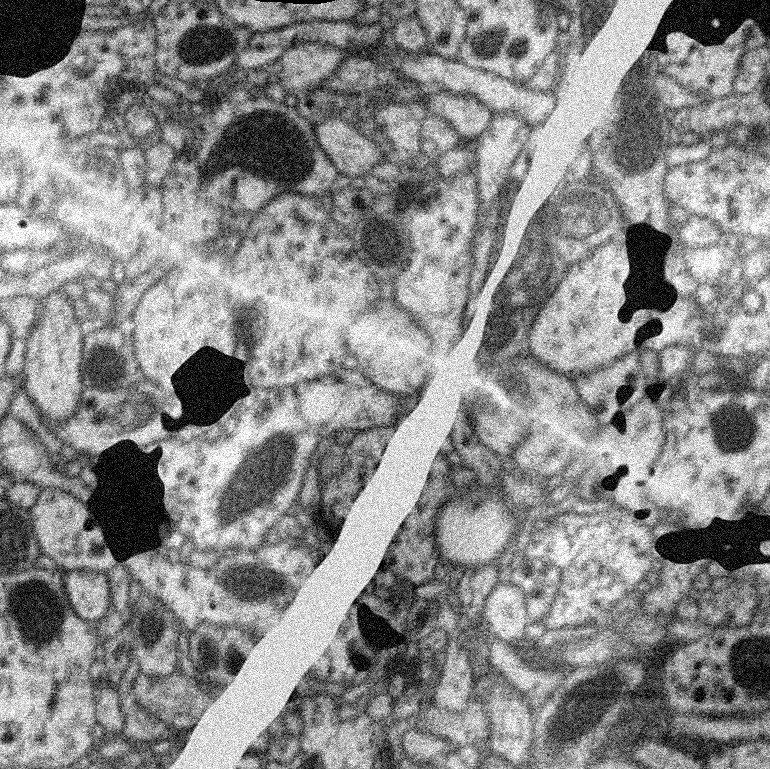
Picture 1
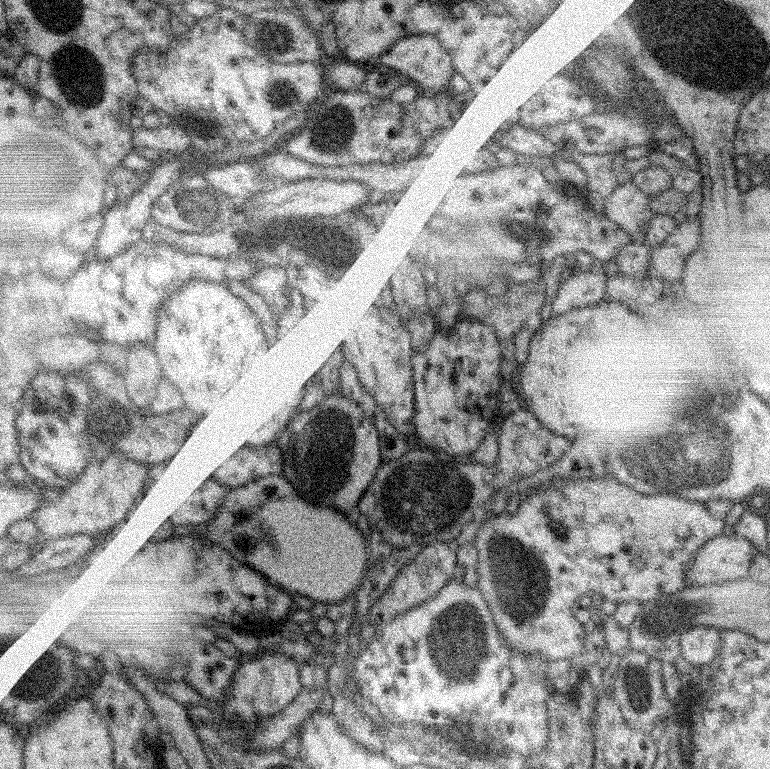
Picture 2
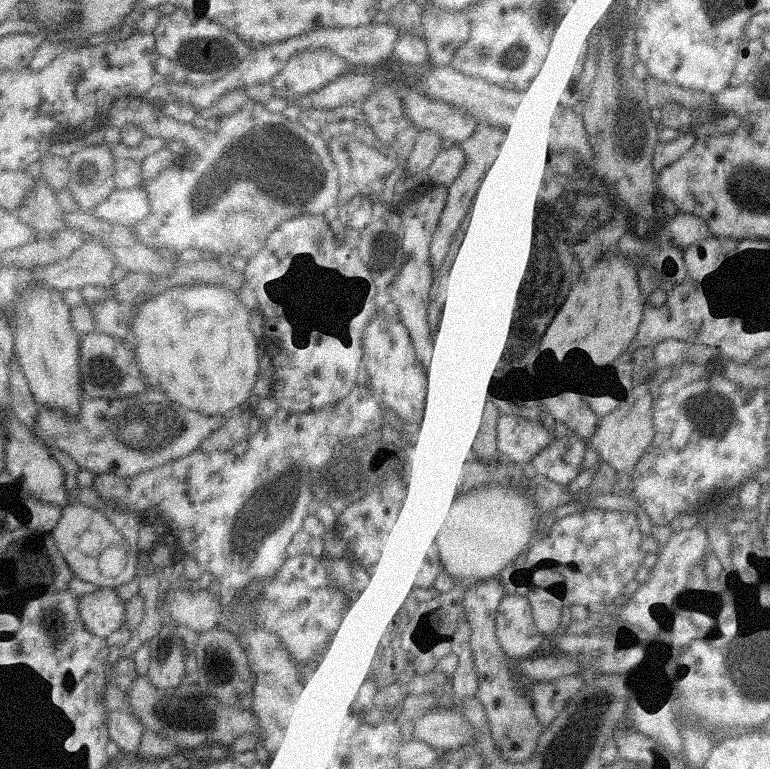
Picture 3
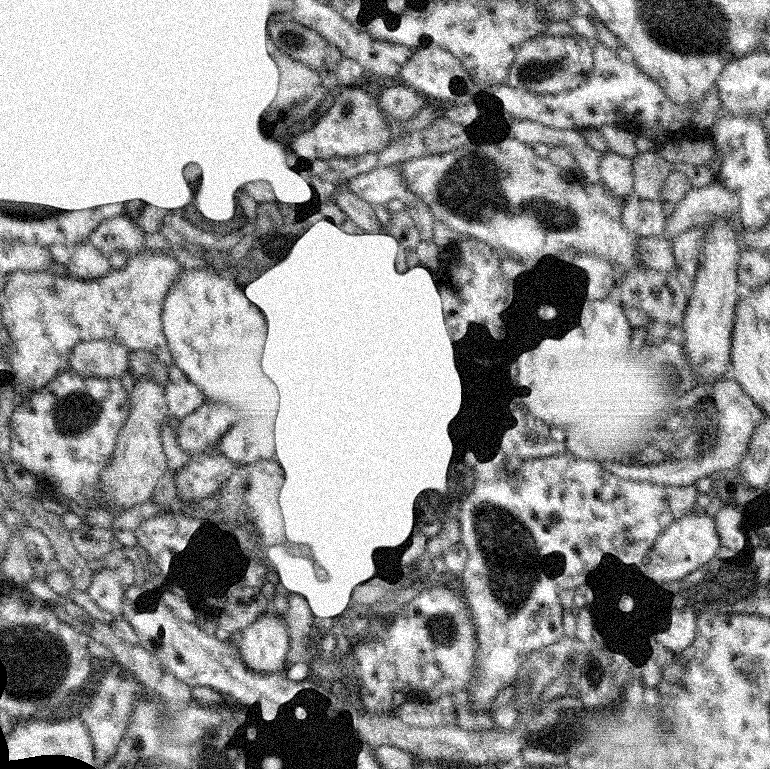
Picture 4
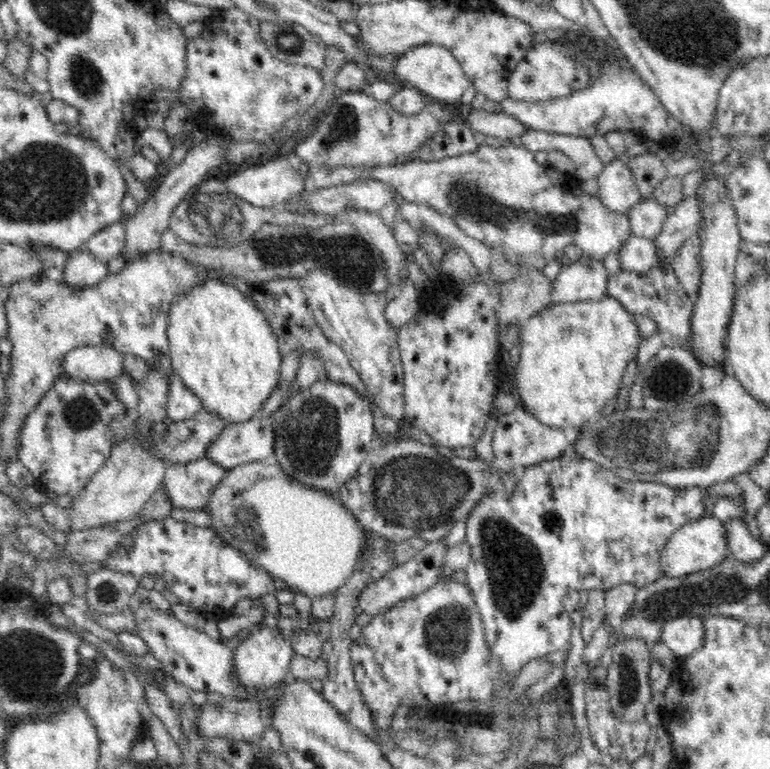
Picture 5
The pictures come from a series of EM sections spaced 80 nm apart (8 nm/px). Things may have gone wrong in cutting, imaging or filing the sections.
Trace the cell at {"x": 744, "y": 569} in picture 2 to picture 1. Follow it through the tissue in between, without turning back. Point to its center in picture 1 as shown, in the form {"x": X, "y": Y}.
{"x": 56, "y": 518}

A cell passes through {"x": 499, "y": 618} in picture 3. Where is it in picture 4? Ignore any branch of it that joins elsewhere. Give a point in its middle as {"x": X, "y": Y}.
{"x": 264, "y": 644}

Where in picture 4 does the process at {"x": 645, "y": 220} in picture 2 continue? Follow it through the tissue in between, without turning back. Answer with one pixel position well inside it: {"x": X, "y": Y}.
{"x": 616, "y": 171}

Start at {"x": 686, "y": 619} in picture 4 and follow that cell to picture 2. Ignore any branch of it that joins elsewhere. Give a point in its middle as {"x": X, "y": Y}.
{"x": 700, "y": 645}

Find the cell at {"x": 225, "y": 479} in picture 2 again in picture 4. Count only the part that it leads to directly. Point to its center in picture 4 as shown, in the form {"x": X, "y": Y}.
{"x": 257, "y": 439}

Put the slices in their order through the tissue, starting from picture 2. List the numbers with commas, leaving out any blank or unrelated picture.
2, 5, 4, 3, 1

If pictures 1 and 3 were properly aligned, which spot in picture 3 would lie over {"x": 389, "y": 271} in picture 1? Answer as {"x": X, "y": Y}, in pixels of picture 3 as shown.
{"x": 381, "y": 269}

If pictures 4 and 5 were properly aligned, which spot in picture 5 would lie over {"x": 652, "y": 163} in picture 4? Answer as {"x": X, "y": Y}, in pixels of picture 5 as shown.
{"x": 652, "y": 163}

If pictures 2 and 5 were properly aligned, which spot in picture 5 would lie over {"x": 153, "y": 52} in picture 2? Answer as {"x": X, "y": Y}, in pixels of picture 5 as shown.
{"x": 160, "y": 58}

